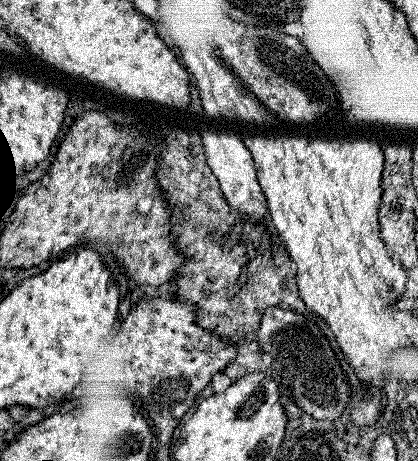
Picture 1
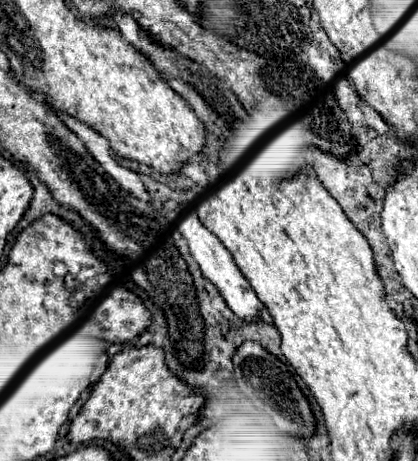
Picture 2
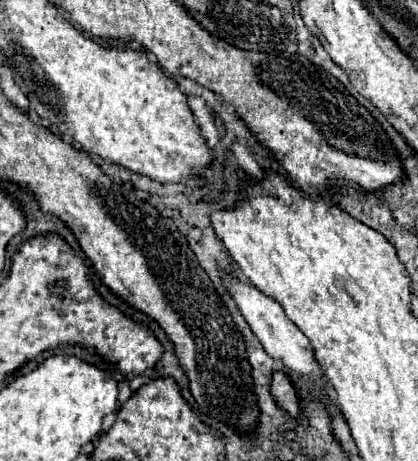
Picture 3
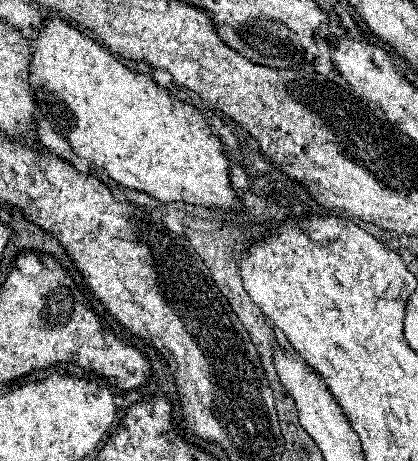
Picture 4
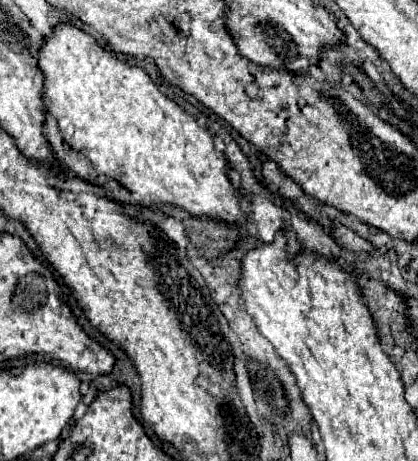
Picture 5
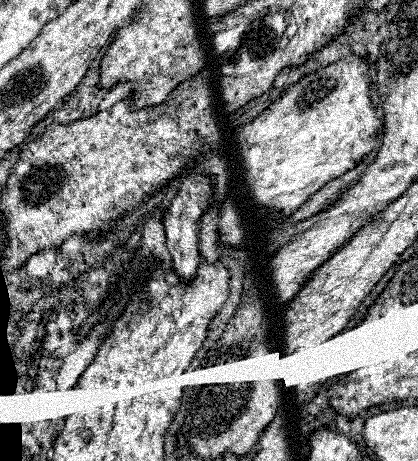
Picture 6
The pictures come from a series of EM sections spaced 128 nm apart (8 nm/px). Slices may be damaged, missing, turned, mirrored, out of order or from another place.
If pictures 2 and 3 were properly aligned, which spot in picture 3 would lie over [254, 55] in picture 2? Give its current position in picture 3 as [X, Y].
[235, 48]

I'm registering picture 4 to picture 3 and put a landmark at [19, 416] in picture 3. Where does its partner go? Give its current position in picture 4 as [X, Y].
[23, 422]

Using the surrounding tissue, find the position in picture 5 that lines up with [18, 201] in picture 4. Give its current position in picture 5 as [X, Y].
[3, 177]

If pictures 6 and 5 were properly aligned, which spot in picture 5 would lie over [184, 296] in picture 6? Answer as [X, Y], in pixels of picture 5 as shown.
[295, 300]

